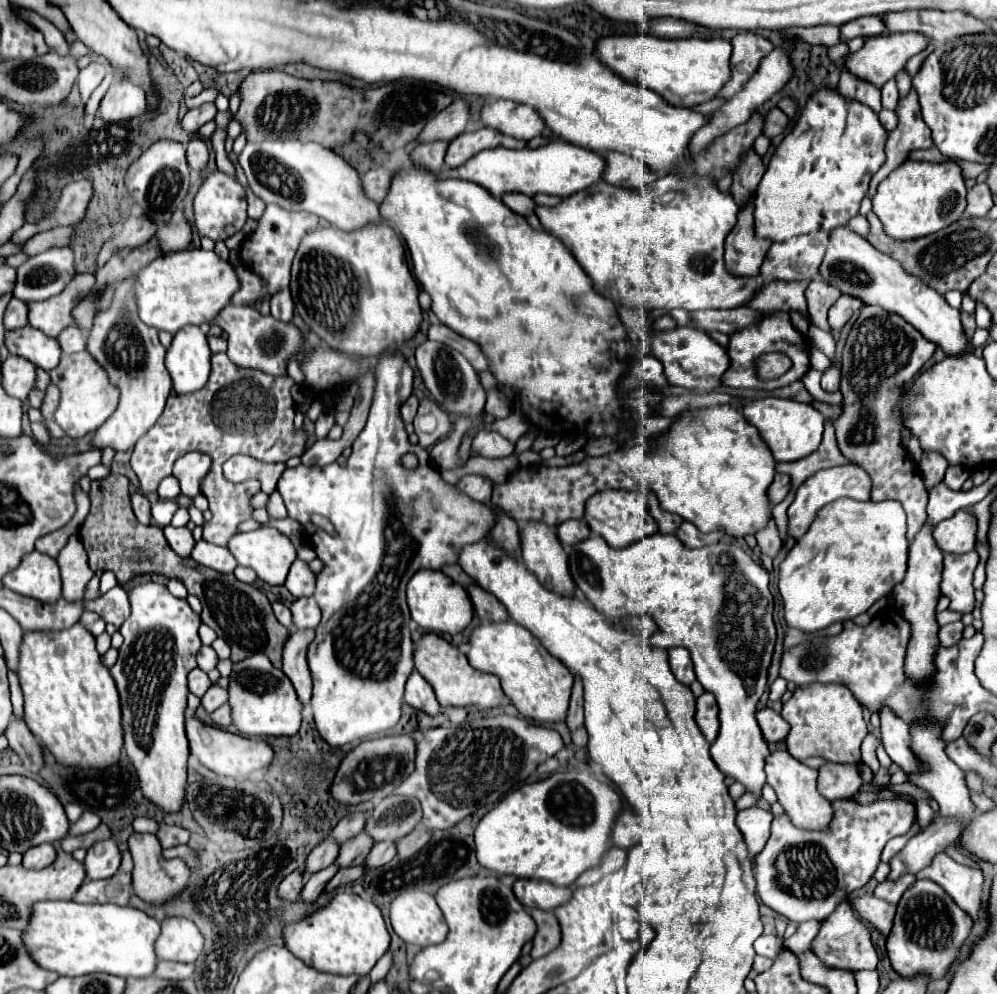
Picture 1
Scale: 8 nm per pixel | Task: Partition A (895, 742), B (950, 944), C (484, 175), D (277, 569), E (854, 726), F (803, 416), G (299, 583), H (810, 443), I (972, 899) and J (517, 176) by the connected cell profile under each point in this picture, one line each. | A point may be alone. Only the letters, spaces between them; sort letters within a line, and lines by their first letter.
A
B
C J
D
E
F H
G
I

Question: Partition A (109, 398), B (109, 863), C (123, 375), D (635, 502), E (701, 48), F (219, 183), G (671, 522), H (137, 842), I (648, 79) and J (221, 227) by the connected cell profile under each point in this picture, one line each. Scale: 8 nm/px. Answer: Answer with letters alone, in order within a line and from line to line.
A
B
C
D
E I
F J
G
H

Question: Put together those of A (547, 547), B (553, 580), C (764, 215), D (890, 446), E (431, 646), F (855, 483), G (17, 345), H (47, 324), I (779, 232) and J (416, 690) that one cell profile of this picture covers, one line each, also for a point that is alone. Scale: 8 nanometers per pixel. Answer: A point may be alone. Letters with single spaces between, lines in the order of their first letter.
A B
C I
D
E
F
G
H
J

